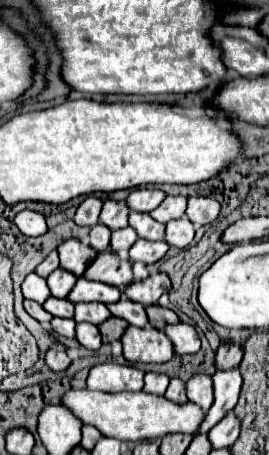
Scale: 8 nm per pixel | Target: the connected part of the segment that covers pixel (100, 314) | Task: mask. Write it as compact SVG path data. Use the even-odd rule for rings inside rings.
M101 302L75 304L75 322L91 322L91 324L99 326L109 316L111 316L111 312L107 312L107 306Z

